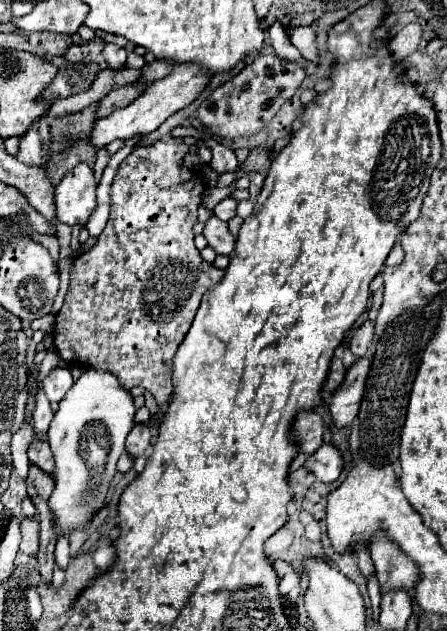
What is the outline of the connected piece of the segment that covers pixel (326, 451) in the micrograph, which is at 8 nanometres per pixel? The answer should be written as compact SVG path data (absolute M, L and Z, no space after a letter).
M322 443L320 449L316 449L316 453L306 459L304 467L314 473L316 479L330 483L336 481L342 471L342 455L330 443Z

